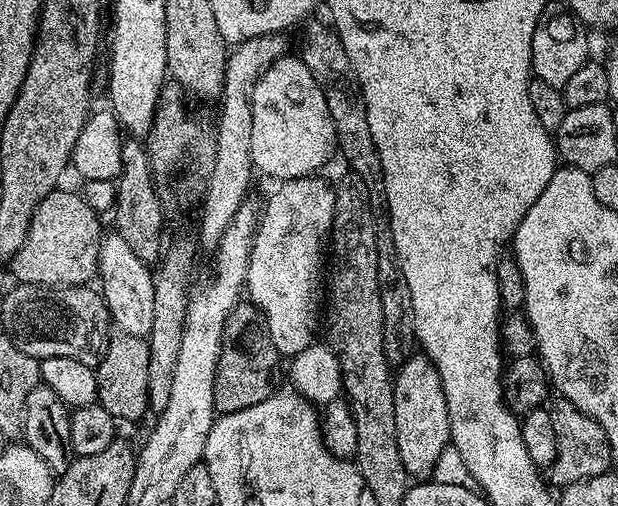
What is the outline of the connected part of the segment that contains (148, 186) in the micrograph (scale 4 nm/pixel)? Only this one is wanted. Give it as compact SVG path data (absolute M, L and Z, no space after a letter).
M131 137L123 144L123 164L121 173L115 184L116 197L113 200L115 206L114 230L148 265L160 262L163 243L163 215L165 208L159 202L159 194L155 191L155 183L151 179L151 166L147 160L147 148L138 138Z

